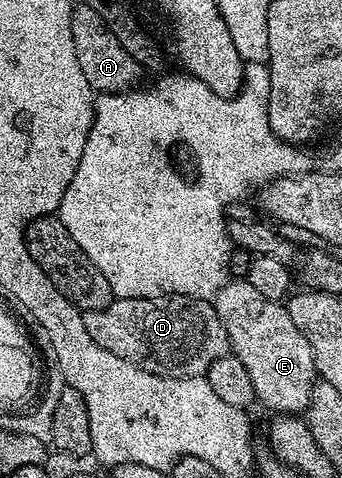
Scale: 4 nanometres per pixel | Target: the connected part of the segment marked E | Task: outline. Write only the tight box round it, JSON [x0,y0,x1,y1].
[213,280,317,414]

